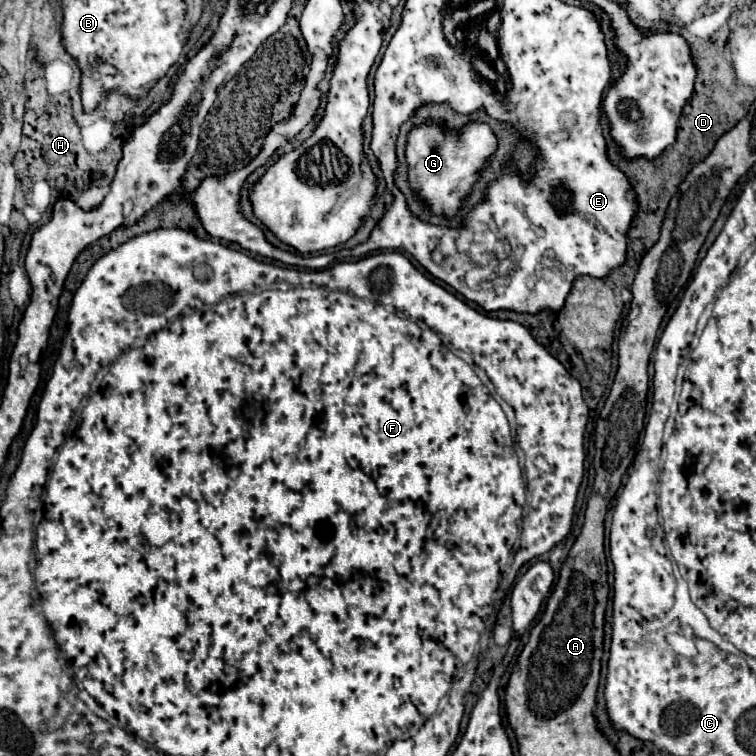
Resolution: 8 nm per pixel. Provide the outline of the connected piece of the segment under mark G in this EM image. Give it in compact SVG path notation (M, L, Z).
M469 124L461 134L435 126L415 128L407 140L407 160L411 164L409 182L427 200L431 212L453 216L463 196L469 194L471 186L477 182L477 170L489 162L495 148L497 140L487 124Z

